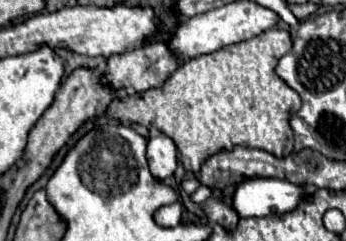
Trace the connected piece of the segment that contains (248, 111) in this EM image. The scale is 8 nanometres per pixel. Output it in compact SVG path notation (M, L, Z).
M271 27L247 41L185 61L159 89L149 89L133 99L113 99L109 113L121 123L157 127L175 141L181 163L193 173L207 157L235 145L257 147L275 157L291 155L289 119L301 109L301 97L275 73L277 61L289 47L289 31Z

